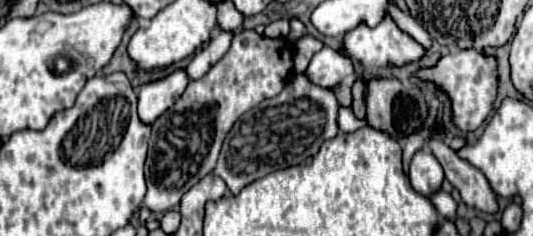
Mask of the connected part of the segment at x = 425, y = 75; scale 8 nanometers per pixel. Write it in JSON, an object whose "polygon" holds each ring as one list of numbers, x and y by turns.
{"polygon":[[467,48,467,50,457,50,455,54,441,56,435,66,419,68,415,76,423,82,433,82,439,92,445,92,451,100,451,112,453,112,451,122,463,132,473,132,485,122,497,100,499,60,495,56,485,54,483,50]]}

